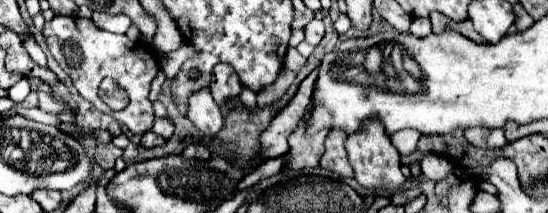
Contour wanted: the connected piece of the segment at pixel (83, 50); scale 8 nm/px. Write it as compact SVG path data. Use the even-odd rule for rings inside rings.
M54 16L50 22L44 24L42 32L52 56L72 78L72 84L82 98L92 102L98 110L114 116L132 134L144 134L152 130L154 110L152 110L152 102L148 100L148 94L150 94L150 84L158 74L158 62L154 52L146 44L130 42L124 34L104 32L92 20L86 20L80 16ZM104 76L116 78L116 82L128 92L130 104L124 110L114 112L100 100L98 86L100 86L100 80L104 80Z

